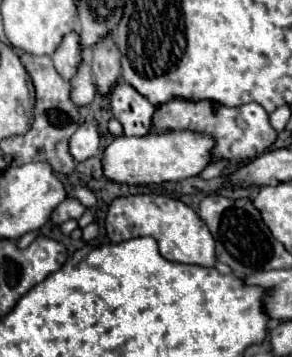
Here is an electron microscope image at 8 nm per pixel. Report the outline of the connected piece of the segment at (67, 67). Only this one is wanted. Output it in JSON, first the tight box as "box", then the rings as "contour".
{"box":[53,33,83,79],"contour":[[[69,33],[67,37],[63,37],[63,43],[59,45],[59,49],[53,53],[53,63],[55,63],[55,69],[57,73],[63,77],[63,79],[71,79],[79,65],[83,61],[83,49],[81,49],[81,37],[79,33]]]}

